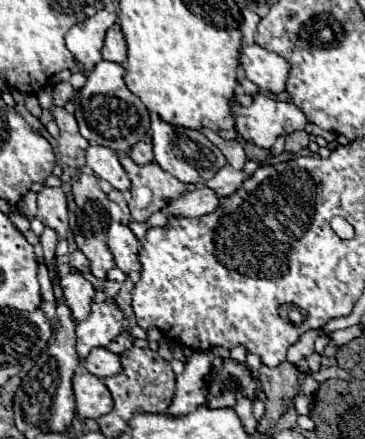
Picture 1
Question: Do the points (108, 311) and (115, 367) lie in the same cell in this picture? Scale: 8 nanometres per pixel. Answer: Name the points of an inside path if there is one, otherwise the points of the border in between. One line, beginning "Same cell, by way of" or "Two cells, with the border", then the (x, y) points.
Two cells, with the border (82, 362), (83, 360), (86, 360), (86, 357), (88, 357), (92, 349), (95, 349), (96, 347), (107, 348)

